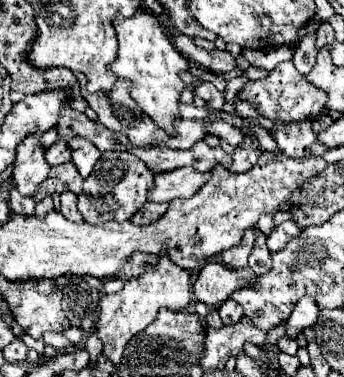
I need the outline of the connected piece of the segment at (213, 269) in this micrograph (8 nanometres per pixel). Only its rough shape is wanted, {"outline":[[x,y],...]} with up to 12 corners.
{"outline":[[208,262],[193,284],[195,300],[225,302],[257,280],[249,268]]}

